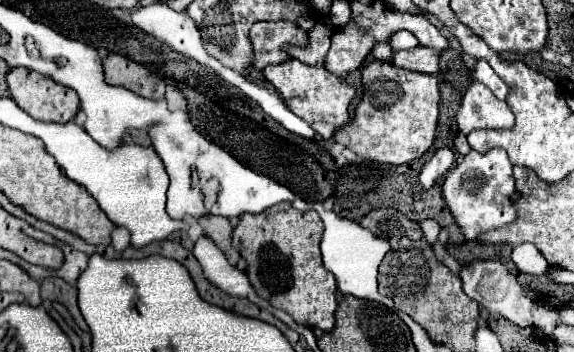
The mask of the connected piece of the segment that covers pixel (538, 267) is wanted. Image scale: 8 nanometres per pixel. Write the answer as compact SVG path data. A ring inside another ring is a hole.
M530 242L514 246L510 258L520 272L526 272L526 274L546 274L546 272L550 272L550 266L548 266L546 258Z

